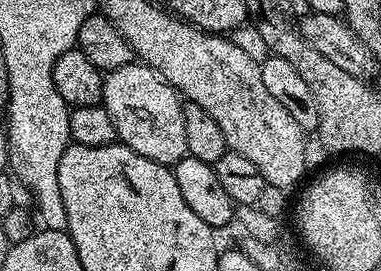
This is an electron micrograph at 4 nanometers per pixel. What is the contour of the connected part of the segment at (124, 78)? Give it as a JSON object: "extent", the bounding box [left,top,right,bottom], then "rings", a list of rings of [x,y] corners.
{"extent":[101,61,189,165],"rings":[[[140,61],[123,65],[103,78],[101,103],[111,113],[111,121],[115,121],[118,140],[156,163],[172,165],[189,154],[182,102],[171,84]]]}

